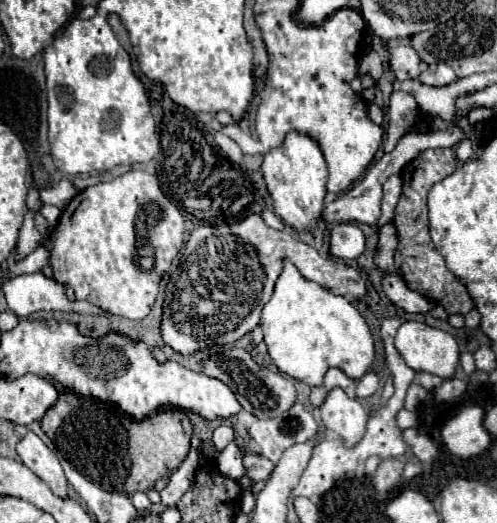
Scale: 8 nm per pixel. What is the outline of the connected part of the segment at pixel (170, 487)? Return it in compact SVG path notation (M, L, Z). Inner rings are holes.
M193 437L193 447L187 455L187 459L181 463L183 467L179 467L171 477L169 483L165 485L165 489L161 491L161 503L175 507L175 503L179 501L179 497L183 497L183 493L187 493L187 489L191 487L191 481L195 477L195 469L197 469L197 449L201 445L201 441L197 437Z

